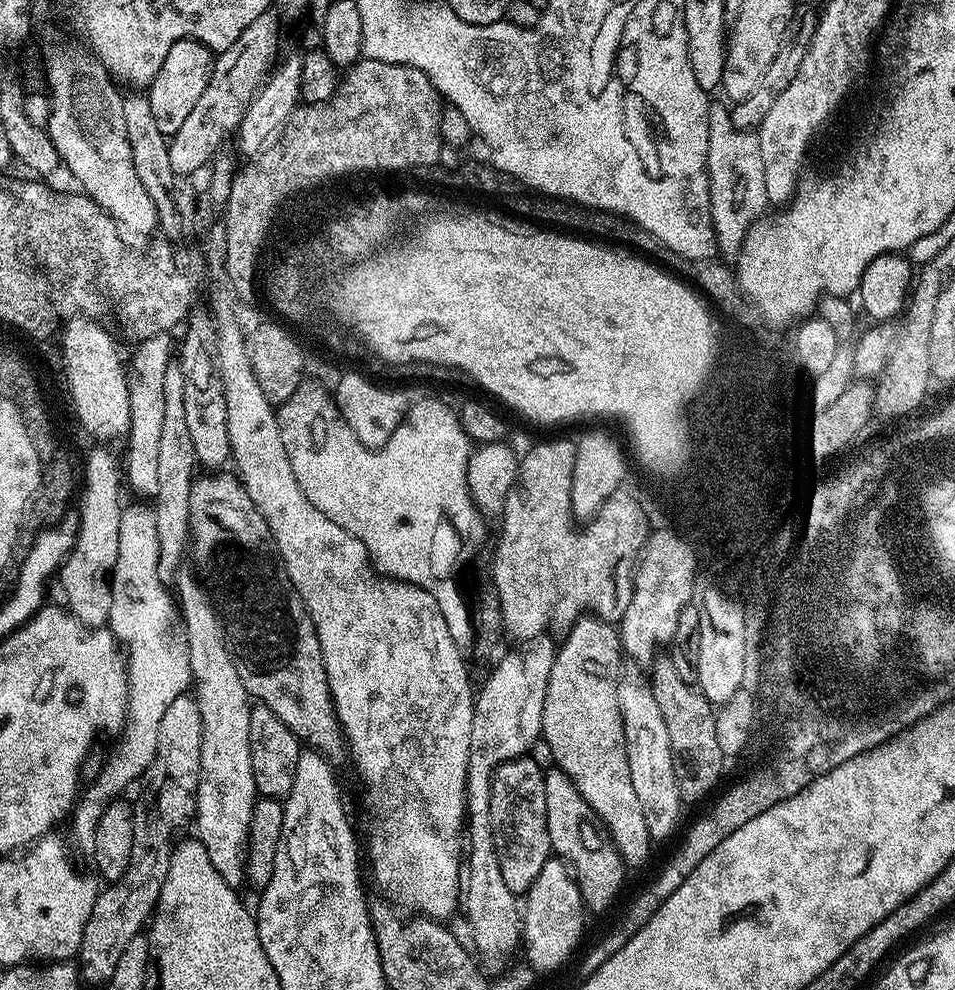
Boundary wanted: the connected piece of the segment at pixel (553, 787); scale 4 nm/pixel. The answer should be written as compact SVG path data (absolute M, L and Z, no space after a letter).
M555 766L549 767L545 771L544 781L546 782L546 830L550 834L550 846L553 853L566 861L572 875L576 877L576 884L580 888L580 896L584 900L585 909L592 911L593 908L596 912L604 912L611 906L612 899L619 894L620 887L624 884L624 872L626 873L624 860L618 854L598 814L590 810L590 802L586 802L586 798L578 794L578 786L574 786L572 779L563 770Z

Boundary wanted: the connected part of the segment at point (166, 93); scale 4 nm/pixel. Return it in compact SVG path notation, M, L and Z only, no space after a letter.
M179 40L170 46L166 62L162 62L154 82L146 89L150 111L154 114L154 123L158 125L158 130L162 130L165 138L178 134L182 121L193 112L198 98L202 98L206 82L210 82L213 63L212 49L205 44L199 44L196 40Z

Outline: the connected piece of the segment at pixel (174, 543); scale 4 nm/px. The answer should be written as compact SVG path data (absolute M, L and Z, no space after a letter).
M179 363L166 366L162 381L162 395L166 401L166 410L162 421L162 435L158 449L158 494L154 497L154 511L158 526L158 574L165 582L175 581L181 571L180 559L185 559L190 544L188 535L188 514L190 508L190 490L194 471L198 468L194 445L185 421L185 385Z

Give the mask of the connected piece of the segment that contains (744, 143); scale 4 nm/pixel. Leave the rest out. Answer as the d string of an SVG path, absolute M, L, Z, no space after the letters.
M716 102L708 105L708 193L712 229L716 235L716 250L722 257L735 258L740 255L750 226L765 215L768 195L766 194L766 170L762 166L762 146L755 131L735 128L727 107Z

